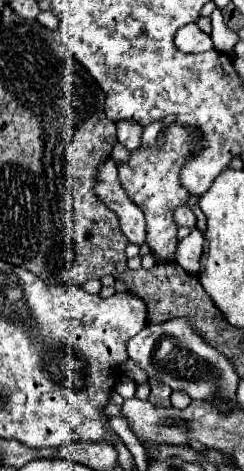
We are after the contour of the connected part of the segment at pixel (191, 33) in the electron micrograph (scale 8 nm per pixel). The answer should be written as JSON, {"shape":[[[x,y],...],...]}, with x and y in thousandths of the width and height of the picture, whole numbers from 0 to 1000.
{"shape":[[[803,49],[754,53],[754,57],[721,70],[713,91],[721,91],[721,100],[730,100],[746,113],[828,113],[828,108],[852,108],[852,104],[877,100],[861,74],[836,70]]]}

